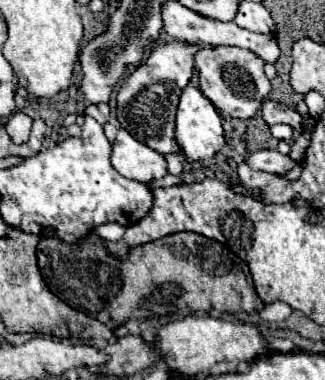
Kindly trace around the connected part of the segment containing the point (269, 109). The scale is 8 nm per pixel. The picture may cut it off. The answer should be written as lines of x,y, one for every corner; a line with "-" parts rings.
269,100
263,102
261,116
269,126
273,126
273,124
289,124
295,130
301,130
301,122
303,122
297,110
291,110
287,106
279,104
279,102
269,102

